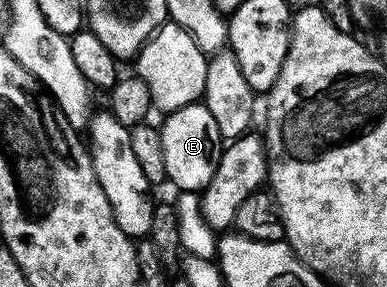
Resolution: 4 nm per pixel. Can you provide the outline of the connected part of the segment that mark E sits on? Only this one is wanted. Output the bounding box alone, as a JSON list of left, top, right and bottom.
[161,101,225,192]

